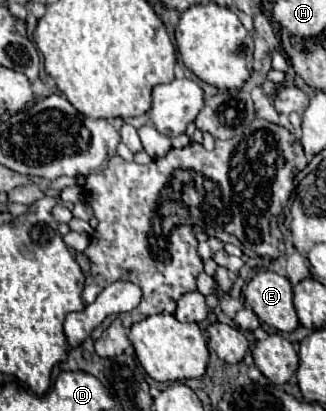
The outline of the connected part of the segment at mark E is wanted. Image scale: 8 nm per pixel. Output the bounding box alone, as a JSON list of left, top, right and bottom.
[244,271,298,333]

